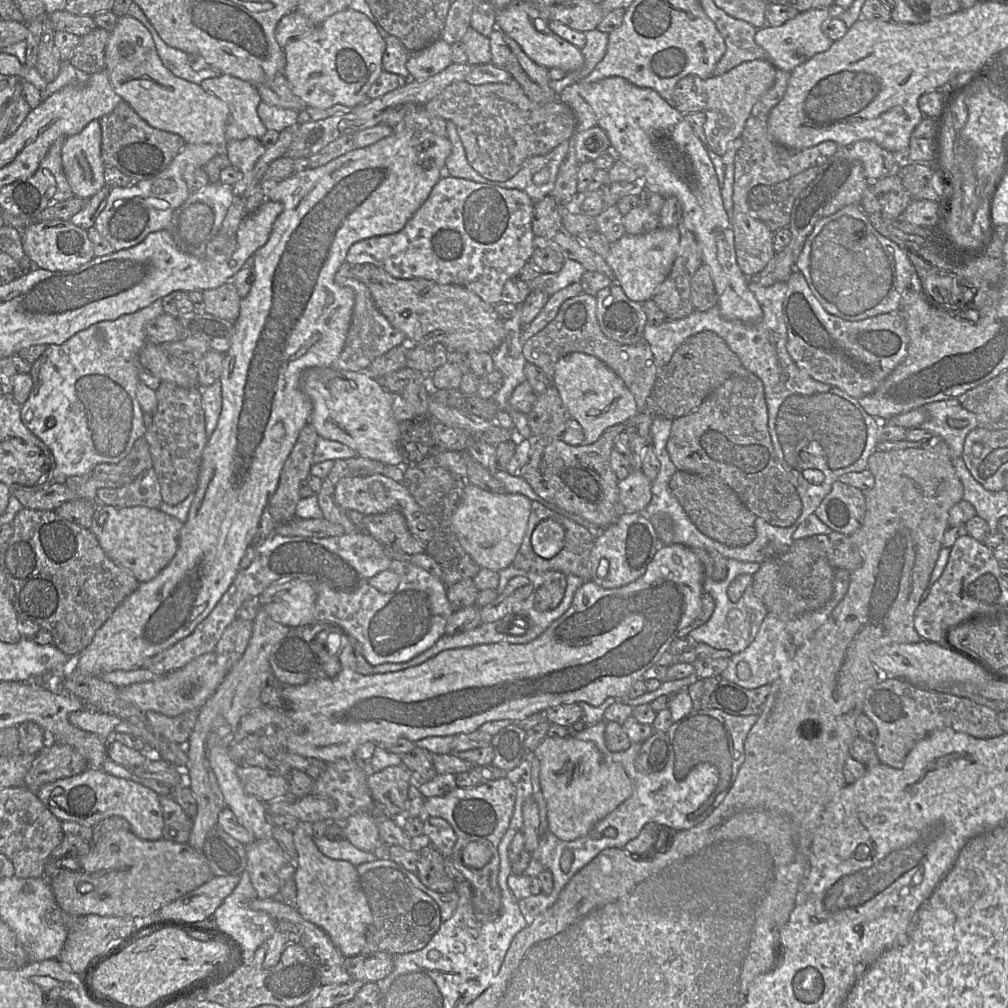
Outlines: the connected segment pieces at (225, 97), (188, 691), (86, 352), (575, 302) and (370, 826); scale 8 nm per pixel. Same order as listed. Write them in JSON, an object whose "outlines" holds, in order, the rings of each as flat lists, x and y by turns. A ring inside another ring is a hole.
{"outlines":[[[220,74,201,82,204,91,226,103,230,117,226,127,227,140,243,140,261,137,268,131,257,113,262,101,256,87,237,77]],[[215,651,203,654,182,668,166,673,158,678,134,683,120,688,121,698,133,703,141,711,154,711,166,716,178,716,192,709,200,709,215,693,228,672,233,667,232,660]],[[162,299,134,313,115,320,92,324,66,340,63,344,47,345,40,358,32,364,33,385,27,401,21,406,25,427,51,451,55,460,53,482,64,483,70,476,82,476,98,464,117,464,132,450,137,439,143,437,147,426,136,396,139,379,139,353,147,342,146,324,164,313]],[[581,293,568,299,561,305,555,318,523,344,522,353,528,363,541,368,552,382,555,365,561,358,575,352,592,355,622,379,634,396,640,412,647,405,659,371,654,363,650,345,644,339,632,345,625,345,607,338,599,326,596,308,595,296]],[[359,812,349,816,343,823,345,839,356,848,371,852,376,857,387,855,387,846,379,836,374,816]]]}

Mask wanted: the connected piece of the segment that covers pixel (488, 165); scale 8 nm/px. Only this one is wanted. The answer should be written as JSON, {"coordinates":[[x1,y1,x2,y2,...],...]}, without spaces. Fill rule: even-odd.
{"coordinates":[[515,79,508,83,481,85,458,81,447,86,422,107,429,114,455,124,469,164,479,174,491,181,505,182,511,179,518,173,525,159,548,154,576,133,575,116,570,107,559,99,546,104,532,102]]}

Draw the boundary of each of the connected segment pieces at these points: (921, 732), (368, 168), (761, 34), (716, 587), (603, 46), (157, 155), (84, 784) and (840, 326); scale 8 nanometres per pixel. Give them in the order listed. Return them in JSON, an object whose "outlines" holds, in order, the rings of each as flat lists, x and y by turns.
{"outlines":[[[885,678,866,694,862,713,875,724,877,737,873,742,880,763,899,768,913,746,930,733,950,728,975,738,993,738,1004,733,997,721,997,712,973,700,947,692,929,691,911,683]],[[400,126,395,127,391,135,376,143,349,151,318,168,308,168,303,172,295,173,289,178,282,180,262,179,261,186,265,200,280,202,283,204,284,209,275,220,267,243,253,255,255,280,248,295,241,299,240,313,234,322,232,343,223,360,223,369,220,377,222,394,221,413,217,426,210,438,208,438,203,450,195,497,190,506,187,521,184,523,180,533,177,552,172,561,156,577,148,582,140,583,138,588,114,610,112,615,96,631,92,642,78,655,78,664,74,672,78,672,81,675,101,676,104,673,115,670,131,671,143,667,150,658,190,635,197,625,212,612,219,600,229,589,236,575,241,570,240,561,246,549,252,543,263,510,268,506,270,499,277,489,285,460,295,445,301,429,310,421,312,402,301,390,301,376,309,368,332,367,332,363,344,348,352,321,355,292,350,287,341,286,336,283,335,275,337,271,346,262,347,253,354,243,375,236,395,234,405,227,406,223,427,200,440,178,443,177,445,162,450,153,451,142,448,137,441,137,429,131]],[[816,8,799,13,781,26,764,26,757,30,754,40,767,53,769,61,776,69,791,72,798,65,806,62,817,53,830,48,833,41,822,31,822,24,834,16,834,9]],[[729,558,726,564,727,576,723,580,712,579,704,583,703,589,710,593,715,601,713,614,706,623,690,631,687,639,691,644,706,643,716,649,726,649,731,651,732,654,736,654,743,651,754,640,768,611,763,602,753,592,751,584,747,586,737,602,732,602,727,593,730,583,738,575,755,574,760,567,760,563,743,562]],[[598,29,585,32,586,44,581,49,584,64,581,68,567,73,561,80,551,80,551,89,559,96,563,89,569,85,580,82,589,75,595,66,606,54,609,33,601,32]],[[125,101,101,117,99,123,104,165,117,168,135,182,148,180,162,172,186,145,181,136,151,127]],[[86,768,83,772,42,785,38,798,60,821,73,821,93,827,112,816,124,818,137,837,153,841,163,836,163,811,159,795,150,788,129,779,116,777,102,768]],[[796,269,786,281,783,319,787,328,787,350,796,365,815,380,833,385,859,399,872,394,883,380,905,359,908,334,900,312,884,313,861,321,847,321,828,313,811,292,804,276]]]}

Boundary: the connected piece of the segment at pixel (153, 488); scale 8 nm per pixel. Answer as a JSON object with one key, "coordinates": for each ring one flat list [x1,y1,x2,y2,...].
{"coordinates":[[154,468,143,471,133,482,120,488,97,490,98,504,117,508,144,506,158,508,162,503,161,487]]}

